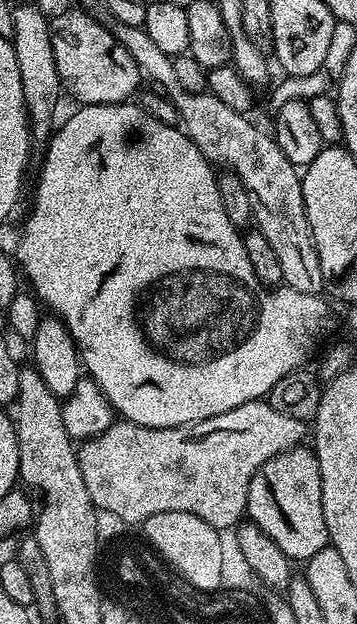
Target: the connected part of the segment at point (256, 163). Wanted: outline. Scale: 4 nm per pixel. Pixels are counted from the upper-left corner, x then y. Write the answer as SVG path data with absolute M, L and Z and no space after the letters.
M176 79L167 83L167 95L179 111L182 130L201 149L212 165L232 171L245 185L253 205L254 226L269 241L277 262L281 264L283 283L306 295L322 296L325 291L321 261L317 257L311 226L303 200L303 181L300 168L294 167L281 153L277 141L270 134L258 131L242 111L229 109L207 91L189 93L181 89Z

